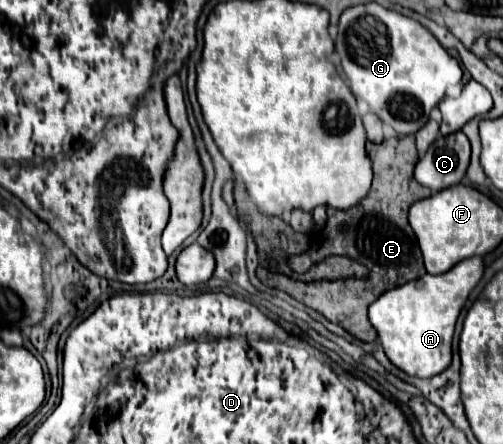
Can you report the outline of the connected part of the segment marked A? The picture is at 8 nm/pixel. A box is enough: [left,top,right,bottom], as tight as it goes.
[369,256,483,378]

